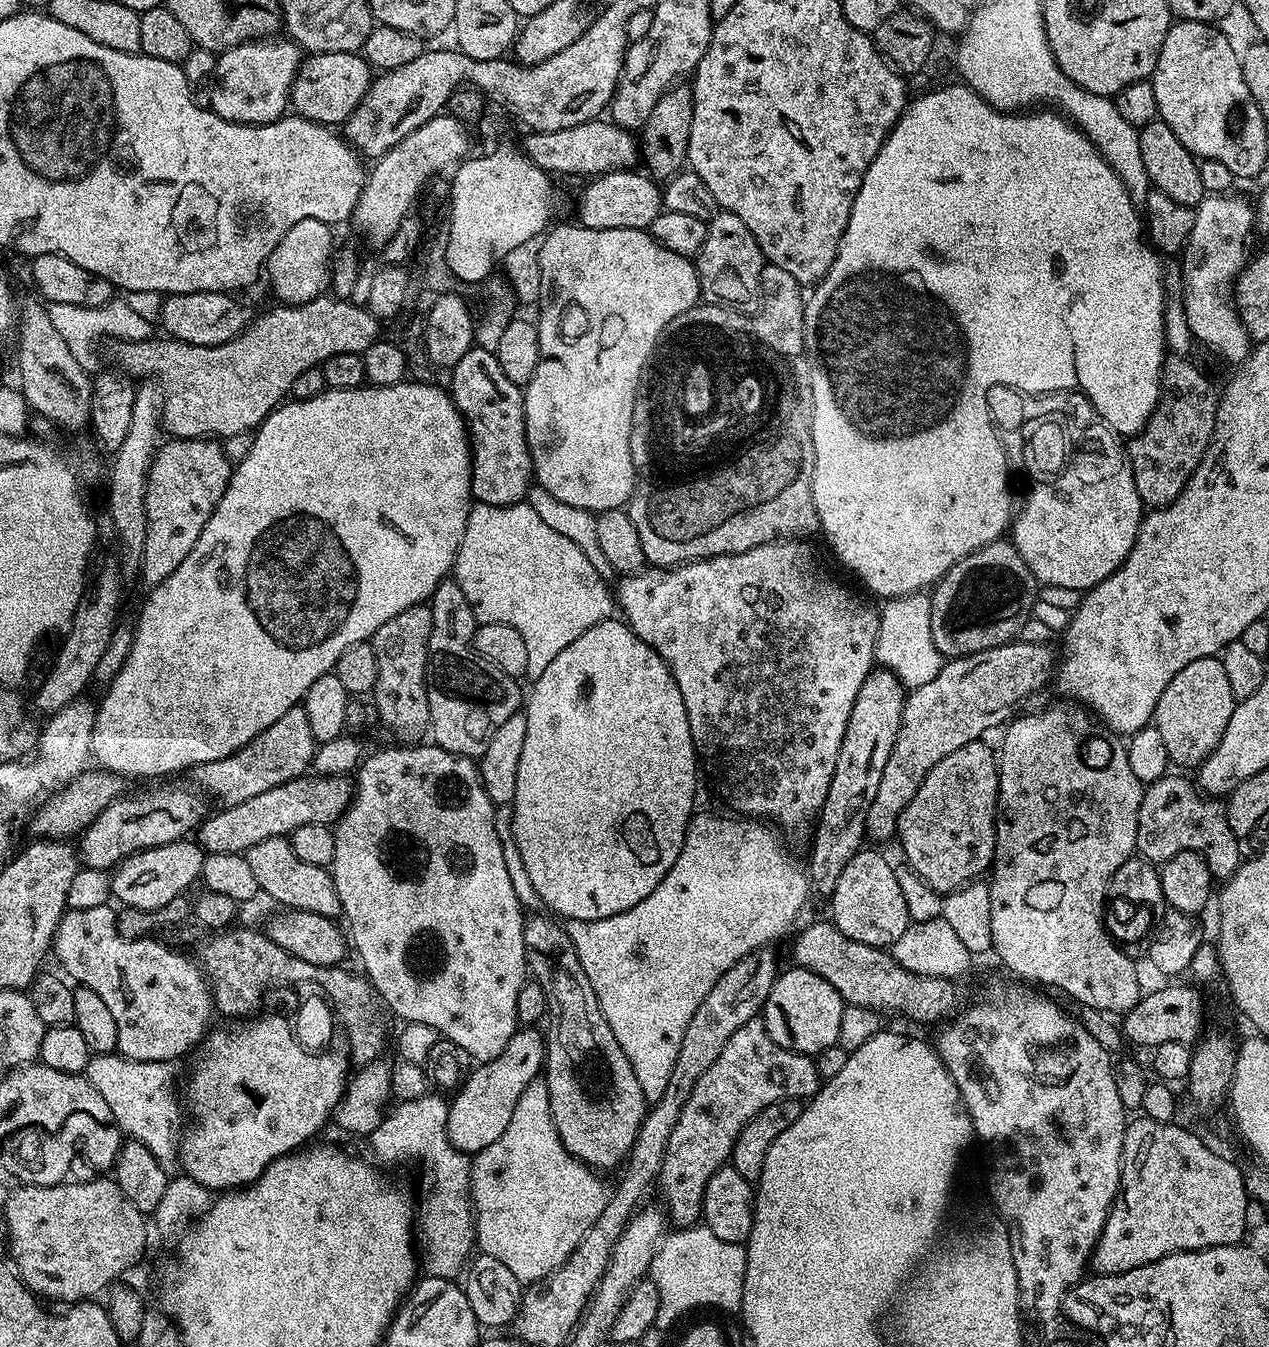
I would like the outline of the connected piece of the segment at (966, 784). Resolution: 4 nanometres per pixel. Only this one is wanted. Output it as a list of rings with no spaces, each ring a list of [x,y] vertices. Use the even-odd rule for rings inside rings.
[[[983,739],[972,740],[966,746],[962,746],[962,750],[954,750],[954,754],[942,758],[942,762],[935,764],[930,770],[930,774],[926,774],[922,786],[918,786],[918,794],[914,794],[910,806],[906,806],[906,810],[902,810],[902,818],[898,818],[895,839],[897,841],[900,840],[900,848],[904,851],[905,856],[903,859],[918,874],[918,878],[926,886],[933,888],[939,894],[953,892],[957,888],[961,888],[977,878],[983,877],[991,869],[992,861],[996,859],[996,817],[998,815],[998,797],[1000,794],[1000,769],[998,767],[998,756],[994,748],[992,752],[991,746],[984,743],[988,742]]]

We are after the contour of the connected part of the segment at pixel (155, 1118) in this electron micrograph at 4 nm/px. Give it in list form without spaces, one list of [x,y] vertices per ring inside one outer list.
[[[96,1054],[93,1055],[91,1062],[84,1067],[83,1075],[88,1077],[88,1080],[94,1086],[94,1090],[98,1090],[98,1094],[102,1094],[102,1098],[106,1098],[106,1106],[110,1106],[110,1114],[114,1114],[116,1125],[120,1127],[121,1133],[125,1137],[142,1142],[142,1146],[146,1146],[146,1150],[150,1150],[150,1154],[154,1154],[154,1158],[158,1158],[158,1162],[165,1166],[175,1165],[178,1160],[178,1145],[182,1135],[182,1127],[180,1128],[180,1104],[182,1108],[182,1100],[176,1097],[176,1084],[172,1079],[175,1078],[176,1072],[171,1063],[168,1062],[138,1062],[137,1060],[126,1060],[116,1054]]]

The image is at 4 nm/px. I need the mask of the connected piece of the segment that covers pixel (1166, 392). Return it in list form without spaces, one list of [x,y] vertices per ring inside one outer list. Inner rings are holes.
[[[1172,354],[1165,359],[1164,373],[1160,376],[1160,401],[1146,427],[1127,441],[1128,448],[1126,444],[1134,486],[1138,486],[1140,501],[1149,509],[1164,508],[1178,498],[1198,466],[1216,425],[1218,388],[1180,356],[1183,355]]]

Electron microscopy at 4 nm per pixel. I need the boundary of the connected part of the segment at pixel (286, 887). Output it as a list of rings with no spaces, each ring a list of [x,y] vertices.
[[[282,836],[266,838],[266,842],[250,846],[246,855],[250,870],[256,872],[254,879],[258,881],[260,890],[270,894],[277,905],[288,910],[313,912],[333,918],[341,915],[338,890],[332,881],[331,871],[328,868],[310,866],[310,862],[302,862],[302,858],[294,854],[291,839]]]

